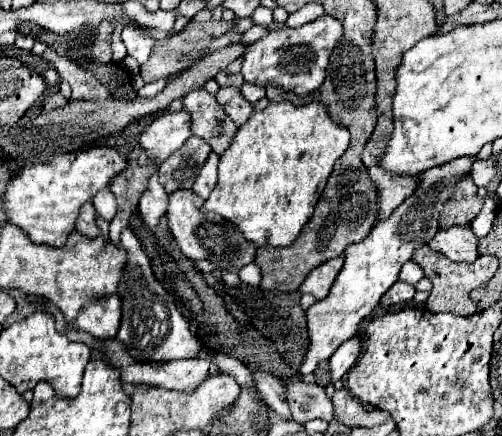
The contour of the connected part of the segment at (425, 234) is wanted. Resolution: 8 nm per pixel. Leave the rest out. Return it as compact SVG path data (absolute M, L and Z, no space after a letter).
M464 156L460 160L452 160L448 164L422 172L414 194L408 200L404 200L390 214L390 218L378 220L372 232L360 244L352 244L346 248L344 252L346 262L340 274L336 276L328 296L324 300L314 302L306 310L310 348L306 360L300 366L300 374L312 372L316 364L328 360L342 342L356 336L358 324L378 306L380 296L398 280L402 264L410 260L416 248L426 244L438 232L438 216L444 204L454 194L454 186L458 184L458 180L470 176L474 162L476 162L474 156Z

